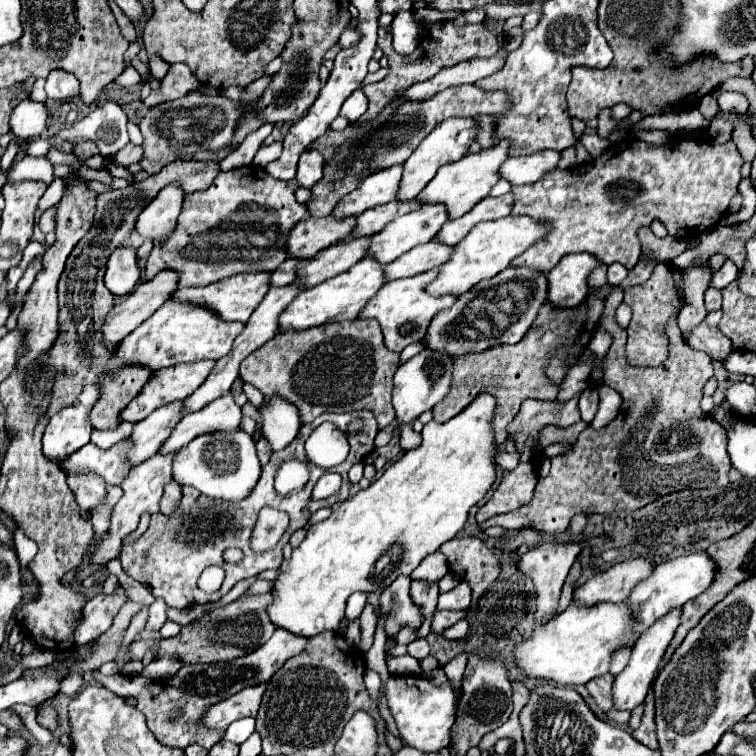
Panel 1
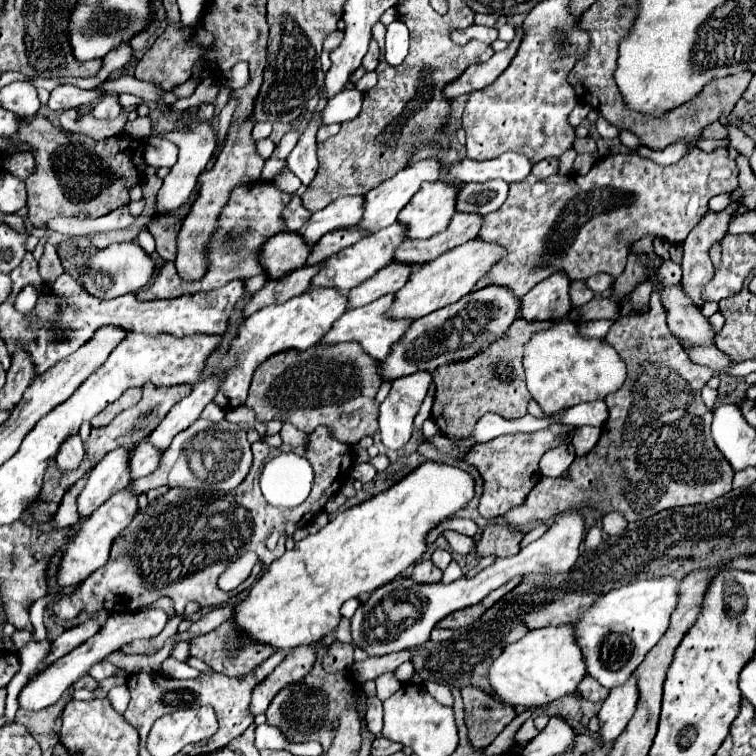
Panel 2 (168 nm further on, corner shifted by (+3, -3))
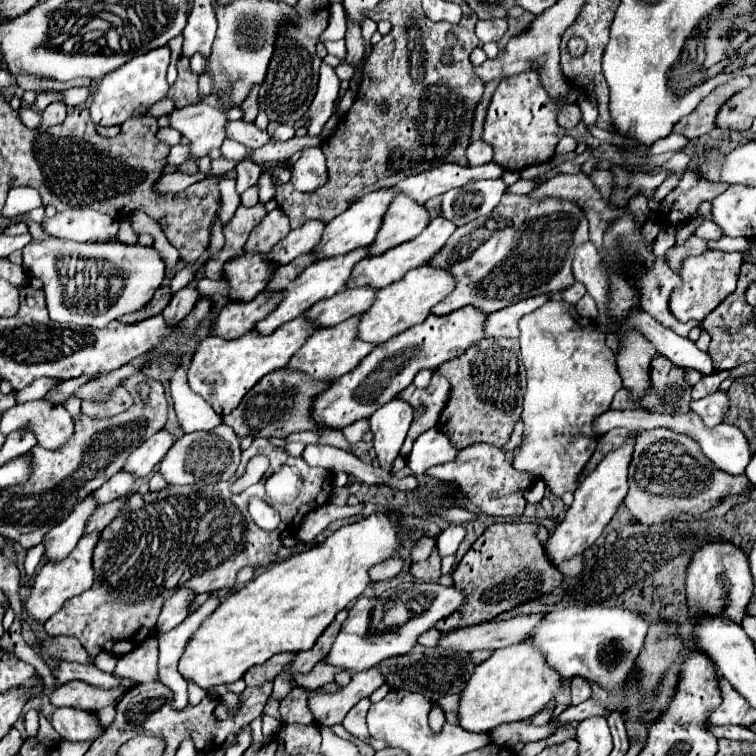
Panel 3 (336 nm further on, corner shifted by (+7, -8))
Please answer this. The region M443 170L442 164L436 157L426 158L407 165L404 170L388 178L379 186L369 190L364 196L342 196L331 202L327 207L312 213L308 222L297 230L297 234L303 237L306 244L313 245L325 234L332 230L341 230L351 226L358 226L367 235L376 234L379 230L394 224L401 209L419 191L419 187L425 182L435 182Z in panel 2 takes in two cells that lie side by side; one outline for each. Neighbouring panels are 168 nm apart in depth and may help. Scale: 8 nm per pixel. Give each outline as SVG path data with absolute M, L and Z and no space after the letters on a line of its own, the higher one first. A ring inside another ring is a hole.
M436 157L426 158L426 160L419 160L407 165L404 170L397 172L395 176L388 178L388 180L362 196L362 216L356 225L367 235L371 235L376 234L383 228L387 228L390 224L394 224L401 209L419 191L419 187L425 182L437 181L442 170L442 164Z
M342 196L327 207L312 213L308 222L297 230L306 244L313 245L332 230L356 226L362 216L362 196Z

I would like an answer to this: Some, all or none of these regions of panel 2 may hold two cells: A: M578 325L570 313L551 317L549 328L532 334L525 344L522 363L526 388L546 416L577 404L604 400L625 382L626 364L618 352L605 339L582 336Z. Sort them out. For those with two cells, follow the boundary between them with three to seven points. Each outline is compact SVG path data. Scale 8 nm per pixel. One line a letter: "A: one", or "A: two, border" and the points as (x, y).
A: one

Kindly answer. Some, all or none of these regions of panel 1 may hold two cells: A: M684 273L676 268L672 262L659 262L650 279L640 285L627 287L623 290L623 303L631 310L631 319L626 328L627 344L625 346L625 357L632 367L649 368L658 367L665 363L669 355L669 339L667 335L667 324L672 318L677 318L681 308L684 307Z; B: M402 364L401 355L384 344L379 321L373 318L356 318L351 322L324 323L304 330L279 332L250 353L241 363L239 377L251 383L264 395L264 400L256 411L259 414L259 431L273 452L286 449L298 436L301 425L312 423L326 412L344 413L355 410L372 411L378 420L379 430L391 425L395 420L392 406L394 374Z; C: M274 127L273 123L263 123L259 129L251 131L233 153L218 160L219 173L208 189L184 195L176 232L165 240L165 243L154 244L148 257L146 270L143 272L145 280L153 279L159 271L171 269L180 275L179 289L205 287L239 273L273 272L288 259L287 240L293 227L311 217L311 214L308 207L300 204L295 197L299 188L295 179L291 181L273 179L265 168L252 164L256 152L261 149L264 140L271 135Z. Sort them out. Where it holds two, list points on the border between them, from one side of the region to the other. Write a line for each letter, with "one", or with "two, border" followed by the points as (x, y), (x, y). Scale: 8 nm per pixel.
A: one
B: two, border (264, 399), (274, 393), (283, 396), (297, 408), (302, 424)
C: two, border (251, 164), (248, 163), (219, 172)

